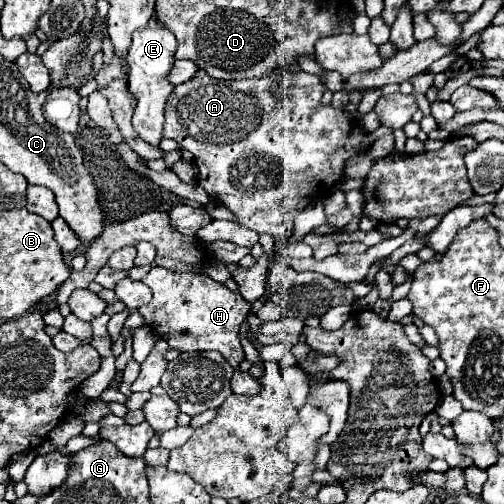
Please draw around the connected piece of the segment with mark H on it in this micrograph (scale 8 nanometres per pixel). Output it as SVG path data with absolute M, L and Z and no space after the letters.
M154 266L142 282L152 290L152 300L150 304L138 308L138 312L144 322L170 344L170 348L180 352L218 350L232 364L232 368L238 368L244 360L240 324L246 320L250 310L250 304L238 292L230 292L224 284L206 274L170 272L160 266Z

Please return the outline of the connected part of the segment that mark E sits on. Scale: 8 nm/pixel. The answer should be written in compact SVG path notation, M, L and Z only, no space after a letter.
M152 18L152 22L146 28L140 28L134 32L132 46L128 52L128 64L130 64L130 74L128 74L128 88L132 96L136 98L136 108L134 108L134 118L132 124L136 132L140 134L142 140L146 140L152 146L158 146L162 140L162 124L164 124L164 104L174 86L166 80L172 64L174 64L174 52L176 52L176 38L172 36L170 30L162 28L158 20Z

